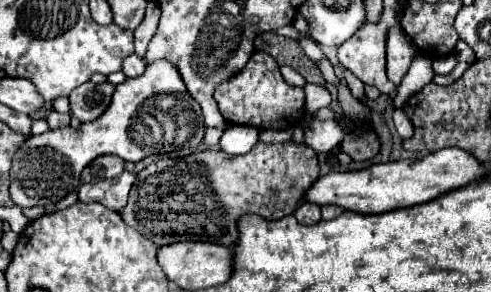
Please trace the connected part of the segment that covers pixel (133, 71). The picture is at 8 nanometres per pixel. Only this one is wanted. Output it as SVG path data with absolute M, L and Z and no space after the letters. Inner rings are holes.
M128 55L122 63L122 71L126 77L138 77L144 73L144 69L146 69L146 61L136 55Z

